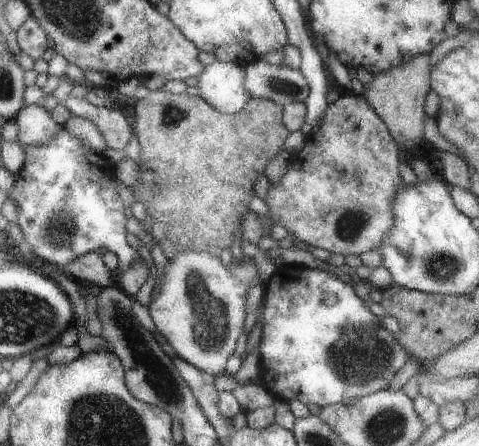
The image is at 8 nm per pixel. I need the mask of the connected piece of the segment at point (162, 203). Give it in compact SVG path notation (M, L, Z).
M159 89L151 90L147 98L137 102L132 129L140 142L143 158L137 162L140 179L131 190L134 202L147 204L147 215L152 219L149 232L168 260L185 249L196 249L222 258L225 250L241 237L255 197L255 182L264 175L267 162L285 149L292 133L285 126L283 115L284 106L259 97L251 98L247 107L236 113L222 113L199 94L167 94Z

